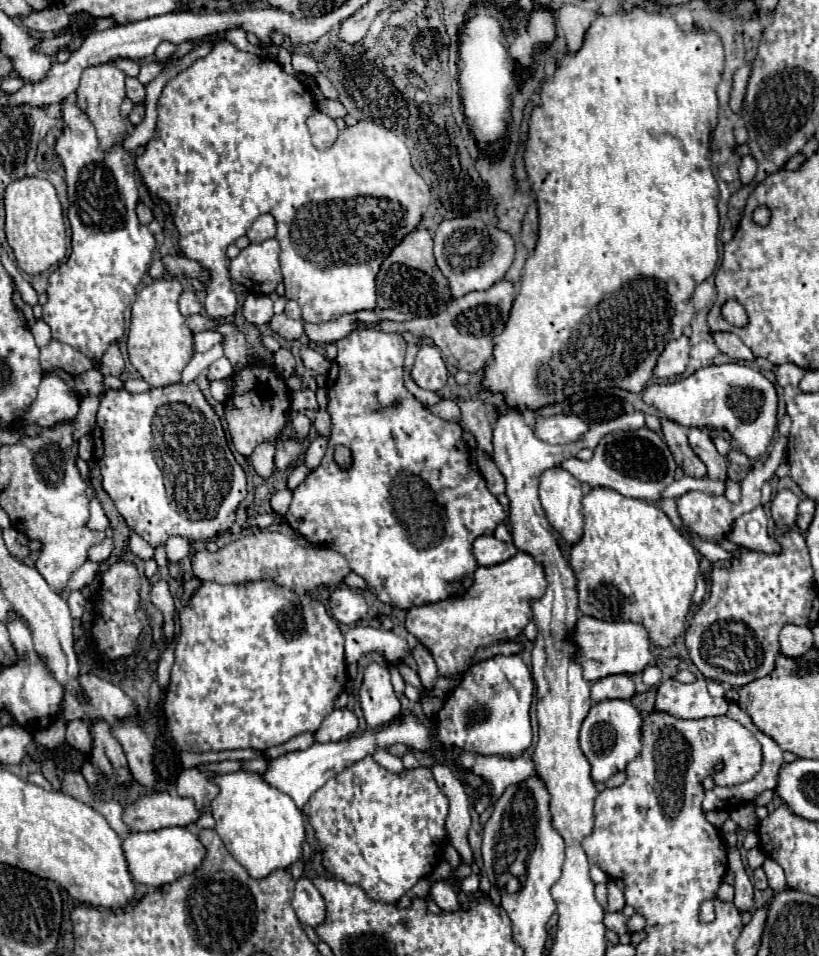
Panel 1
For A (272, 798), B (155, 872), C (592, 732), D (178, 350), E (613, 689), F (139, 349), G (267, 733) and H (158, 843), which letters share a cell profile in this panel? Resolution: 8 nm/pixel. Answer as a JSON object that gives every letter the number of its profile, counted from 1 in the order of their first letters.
{"A":1,"B":2,"C":3,"D":4,"E":5,"F":4,"G":6,"H":2}

